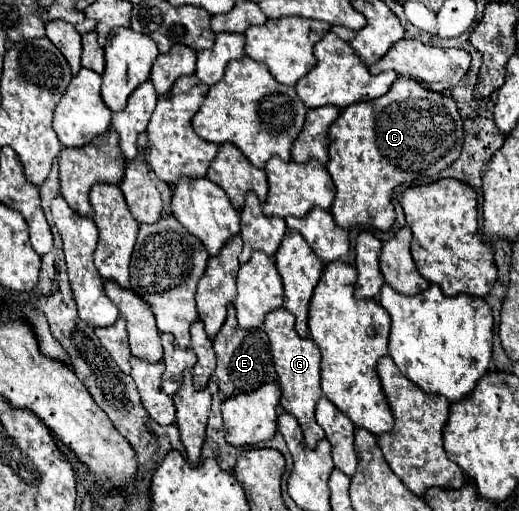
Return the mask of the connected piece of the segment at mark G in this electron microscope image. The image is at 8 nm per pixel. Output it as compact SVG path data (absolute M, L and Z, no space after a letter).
M276 308L266 314L264 330L270 338L270 348L272 348L272 358L274 358L274 368L278 374L278 384L282 390L280 396L280 406L296 416L296 420L302 426L304 440L312 448L324 438L324 430L316 424L314 420L314 406L318 398L322 396L320 388L320 350L312 338L300 338L294 330L294 316L286 312L286 308Z

